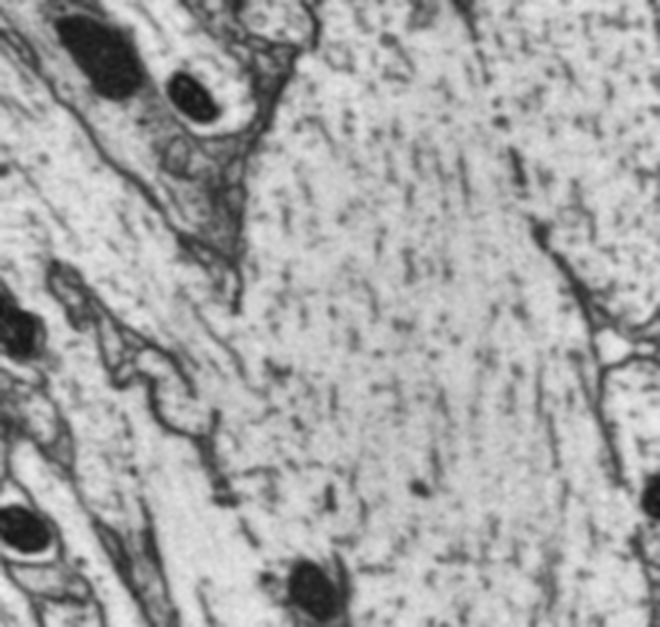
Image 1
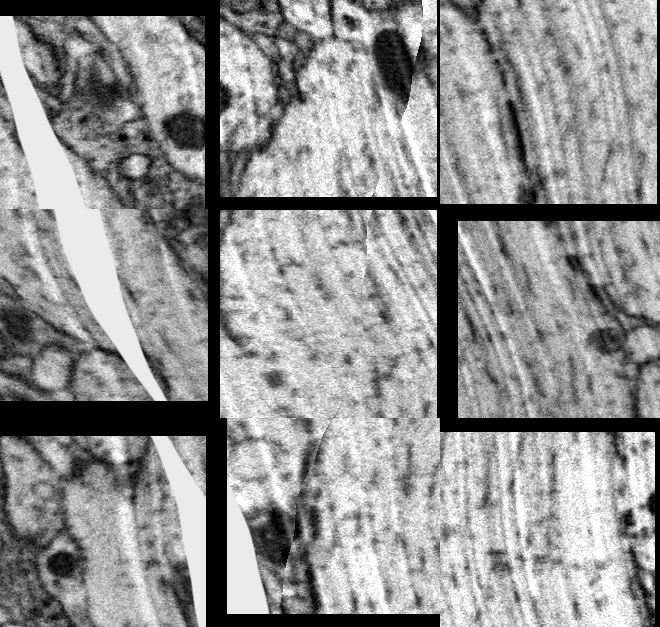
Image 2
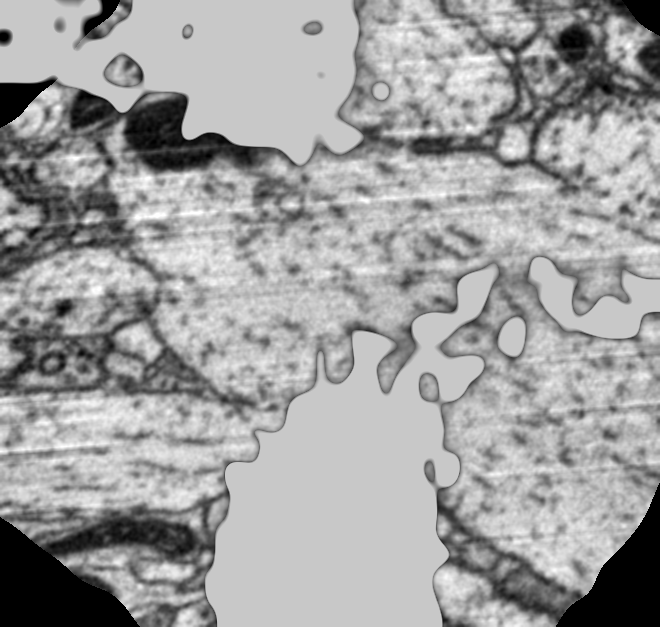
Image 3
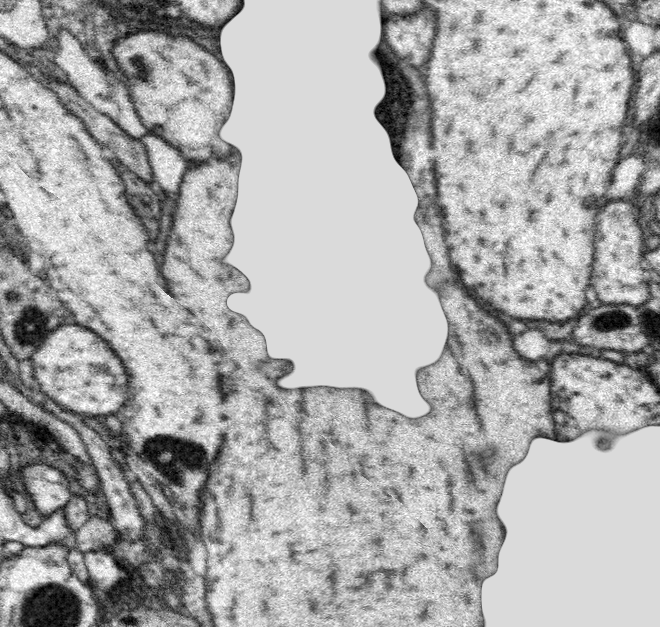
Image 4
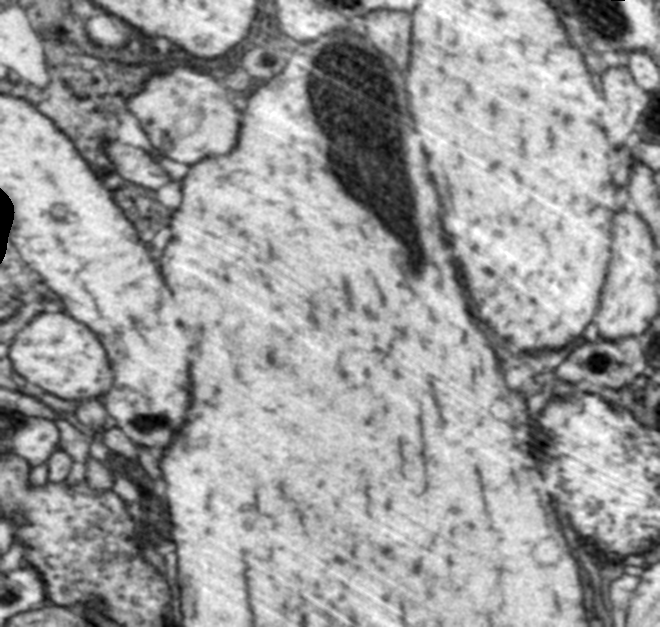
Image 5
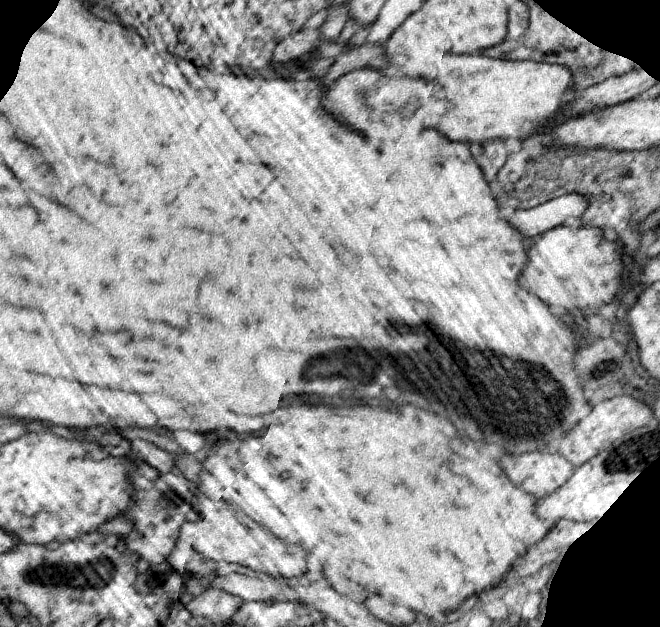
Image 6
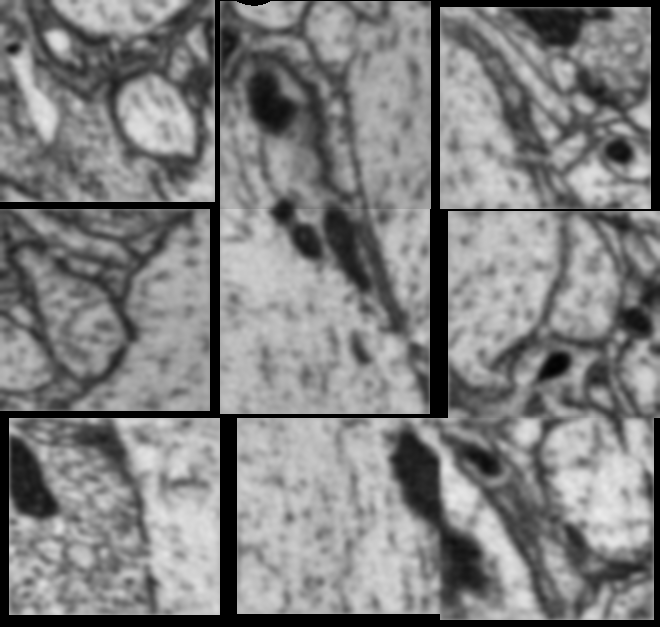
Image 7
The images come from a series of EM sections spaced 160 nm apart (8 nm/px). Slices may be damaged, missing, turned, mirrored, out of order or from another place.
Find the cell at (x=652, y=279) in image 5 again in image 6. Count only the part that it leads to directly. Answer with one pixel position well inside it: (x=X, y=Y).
(x=222, y=533)

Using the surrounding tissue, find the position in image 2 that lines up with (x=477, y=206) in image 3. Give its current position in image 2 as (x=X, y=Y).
(x=551, y=356)

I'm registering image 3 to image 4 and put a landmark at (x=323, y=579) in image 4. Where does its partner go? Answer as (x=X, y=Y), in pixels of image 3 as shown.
(x=532, y=481)

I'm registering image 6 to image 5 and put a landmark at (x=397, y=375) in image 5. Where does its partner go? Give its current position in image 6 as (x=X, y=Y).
(x=236, y=358)

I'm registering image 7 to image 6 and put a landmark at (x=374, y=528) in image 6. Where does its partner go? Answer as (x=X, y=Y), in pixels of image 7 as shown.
(x=495, y=172)

